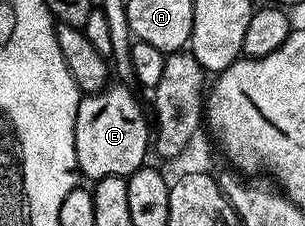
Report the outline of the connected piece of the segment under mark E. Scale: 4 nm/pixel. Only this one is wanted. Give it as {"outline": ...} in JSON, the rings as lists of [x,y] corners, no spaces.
{"outline":[[[110,84],[105,90],[96,94],[85,95],[78,103],[76,124],[74,125],[74,143],[76,144],[76,160],[83,179],[97,180],[100,178],[126,178],[134,174],[147,161],[146,149],[152,146],[152,126],[148,114],[142,111],[136,95],[126,84]]]}

